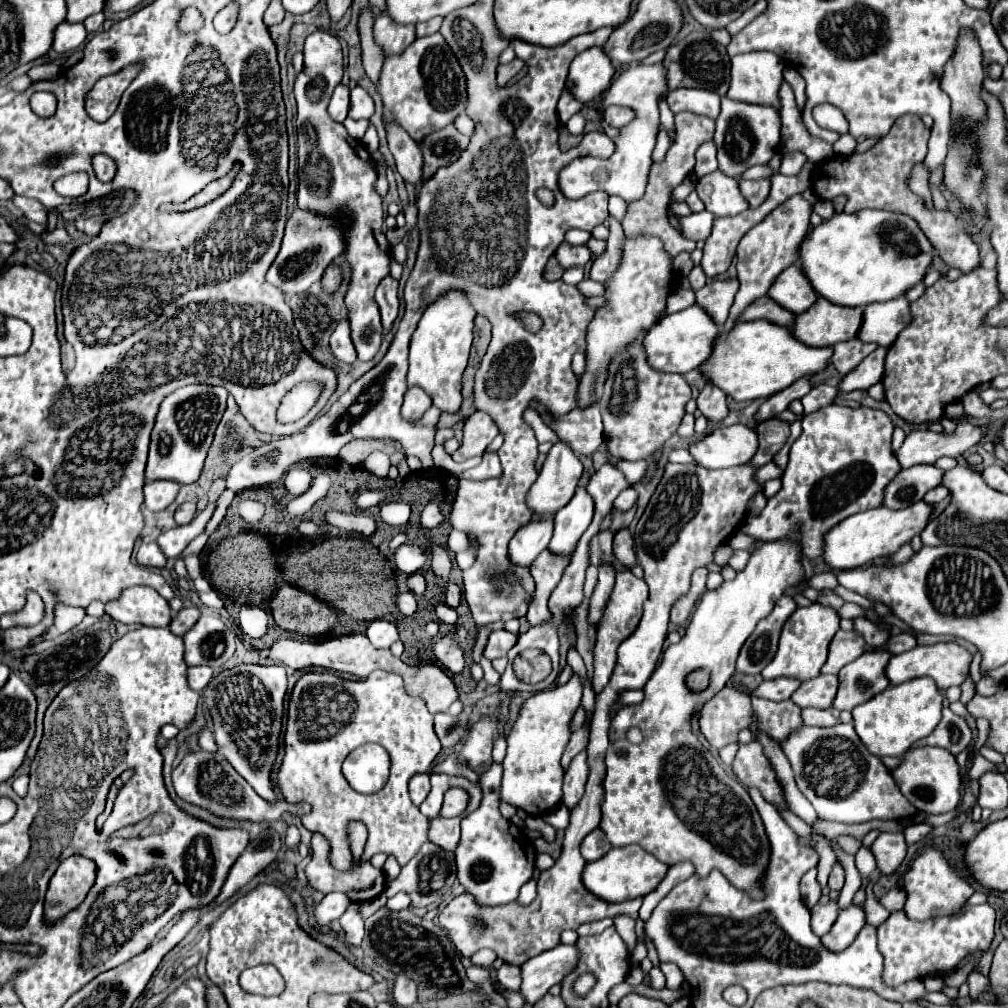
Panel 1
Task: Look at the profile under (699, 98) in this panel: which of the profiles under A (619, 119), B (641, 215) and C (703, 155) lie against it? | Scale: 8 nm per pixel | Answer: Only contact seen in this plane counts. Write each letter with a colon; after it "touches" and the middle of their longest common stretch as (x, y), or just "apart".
A: apart
B: touches (699, 114)
C: apart

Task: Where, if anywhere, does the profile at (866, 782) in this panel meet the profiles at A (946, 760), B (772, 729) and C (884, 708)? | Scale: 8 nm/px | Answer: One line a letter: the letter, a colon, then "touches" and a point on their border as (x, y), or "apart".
A: touches (901, 792)
B: touches (791, 732)
C: touches (864, 743)

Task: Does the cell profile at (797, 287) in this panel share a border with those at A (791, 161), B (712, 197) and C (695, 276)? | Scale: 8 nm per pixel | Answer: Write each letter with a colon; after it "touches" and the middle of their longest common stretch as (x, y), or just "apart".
A: apart
B: apart
C: apart

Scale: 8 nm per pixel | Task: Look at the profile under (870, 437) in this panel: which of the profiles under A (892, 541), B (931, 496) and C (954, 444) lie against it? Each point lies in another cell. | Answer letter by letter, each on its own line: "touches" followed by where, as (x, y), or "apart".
A: touches (842, 521)
B: apart
C: touches (898, 461)

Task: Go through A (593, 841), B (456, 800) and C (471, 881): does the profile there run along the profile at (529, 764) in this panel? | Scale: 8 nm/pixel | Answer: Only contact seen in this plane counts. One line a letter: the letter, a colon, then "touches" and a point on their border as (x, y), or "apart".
A: apart
B: apart
C: touches (500, 784)

